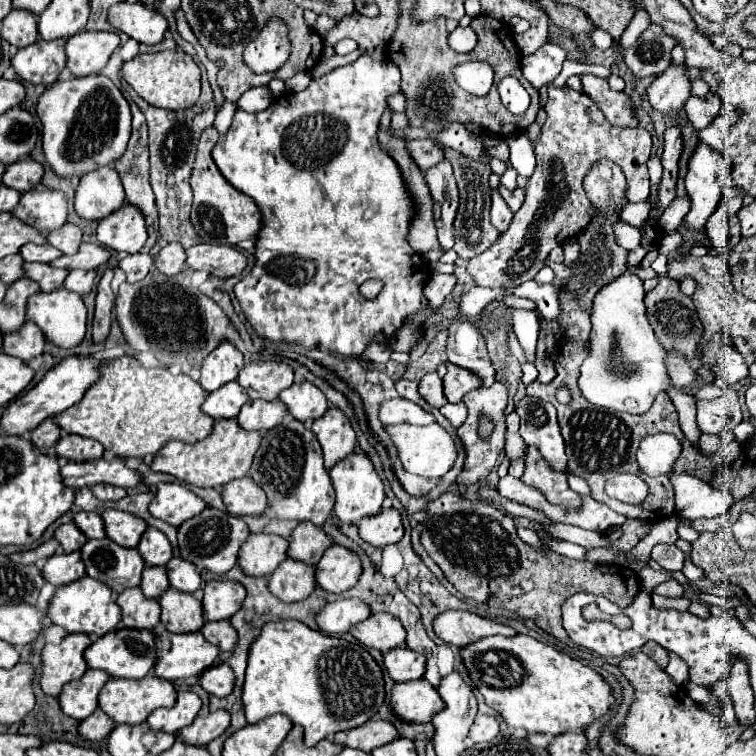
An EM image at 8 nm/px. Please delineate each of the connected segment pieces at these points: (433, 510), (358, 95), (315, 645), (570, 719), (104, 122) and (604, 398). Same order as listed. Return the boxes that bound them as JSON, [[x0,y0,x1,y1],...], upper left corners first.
[[421,493,639,648],[213,55,429,355],[243,619,383,745],[463,635,615,737],[37,75,131,177],[579,273,669,413]]

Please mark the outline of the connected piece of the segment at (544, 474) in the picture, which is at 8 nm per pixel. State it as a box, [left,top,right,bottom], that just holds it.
[521,447,581,509]

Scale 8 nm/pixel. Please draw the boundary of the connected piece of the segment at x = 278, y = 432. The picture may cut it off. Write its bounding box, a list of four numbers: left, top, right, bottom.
[249,419,335,525]

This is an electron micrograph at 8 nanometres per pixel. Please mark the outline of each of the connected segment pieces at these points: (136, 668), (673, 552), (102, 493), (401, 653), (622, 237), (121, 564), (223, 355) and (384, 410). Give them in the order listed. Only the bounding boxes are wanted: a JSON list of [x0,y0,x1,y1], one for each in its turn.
[[85,629,155,679],[651,545,685,571],[91,485,125,501],[383,647,427,681],[615,221,641,251],[81,539,145,593],[201,341,243,393],[381,399,435,425]]

